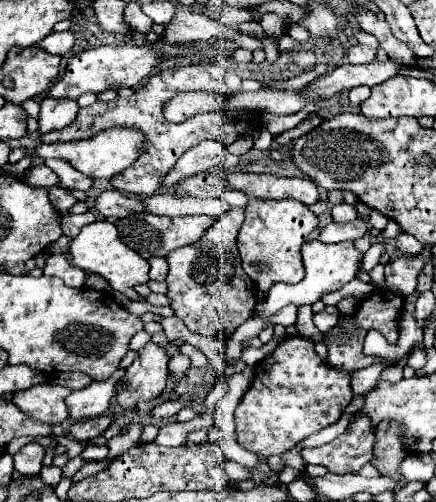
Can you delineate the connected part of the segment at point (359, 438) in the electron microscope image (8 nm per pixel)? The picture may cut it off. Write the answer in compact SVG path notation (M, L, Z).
M357 415L351 419L343 435L327 445L315 449L303 449L301 457L309 465L323 465L329 473L347 475L357 473L365 463L371 463L375 447L375 425L367 415Z

